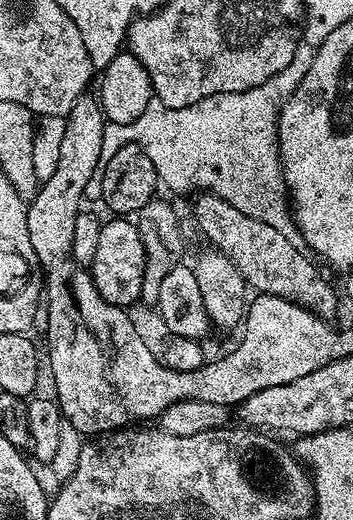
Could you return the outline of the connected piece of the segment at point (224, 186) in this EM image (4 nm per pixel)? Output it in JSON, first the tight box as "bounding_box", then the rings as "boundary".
{"bounding_box":[105,42,315,232],"boundary":[[[300,42],[295,49],[295,57],[271,81],[263,81],[263,85],[255,85],[255,89],[243,89],[235,93],[219,93],[211,97],[203,97],[195,105],[187,105],[179,109],[165,107],[153,97],[143,111],[143,115],[133,124],[105,124],[105,146],[116,149],[128,143],[140,143],[141,148],[151,157],[157,170],[157,177],[162,188],[170,187],[173,191],[193,191],[223,197],[239,213],[247,213],[247,217],[255,217],[255,221],[263,221],[263,225],[271,225],[271,229],[288,232],[294,226],[290,200],[285,190],[285,174],[281,171],[281,150],[277,144],[277,122],[281,116],[281,106],[291,97],[291,93],[303,81],[307,69],[311,69],[311,61],[315,49],[310,43]]]}

